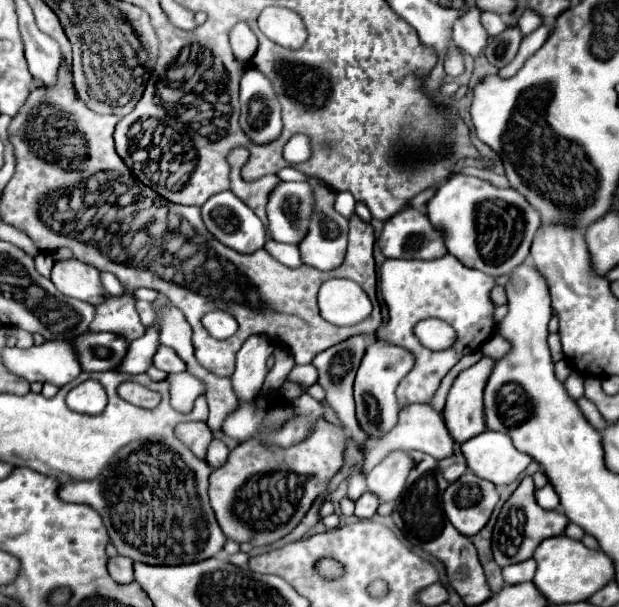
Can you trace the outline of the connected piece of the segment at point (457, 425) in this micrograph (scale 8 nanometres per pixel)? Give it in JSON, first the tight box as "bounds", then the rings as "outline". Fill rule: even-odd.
{"bounds":[442,357,494,443],"outline":[[[482,357],[476,365],[472,365],[470,369],[464,369],[452,383],[452,389],[448,393],[442,417],[444,417],[444,423],[446,423],[450,437],[456,443],[464,443],[464,441],[472,439],[474,435],[478,435],[486,429],[486,419],[484,419],[484,411],[482,411],[482,391],[484,391],[488,375],[492,371],[492,365],[494,365],[494,359]]]}

